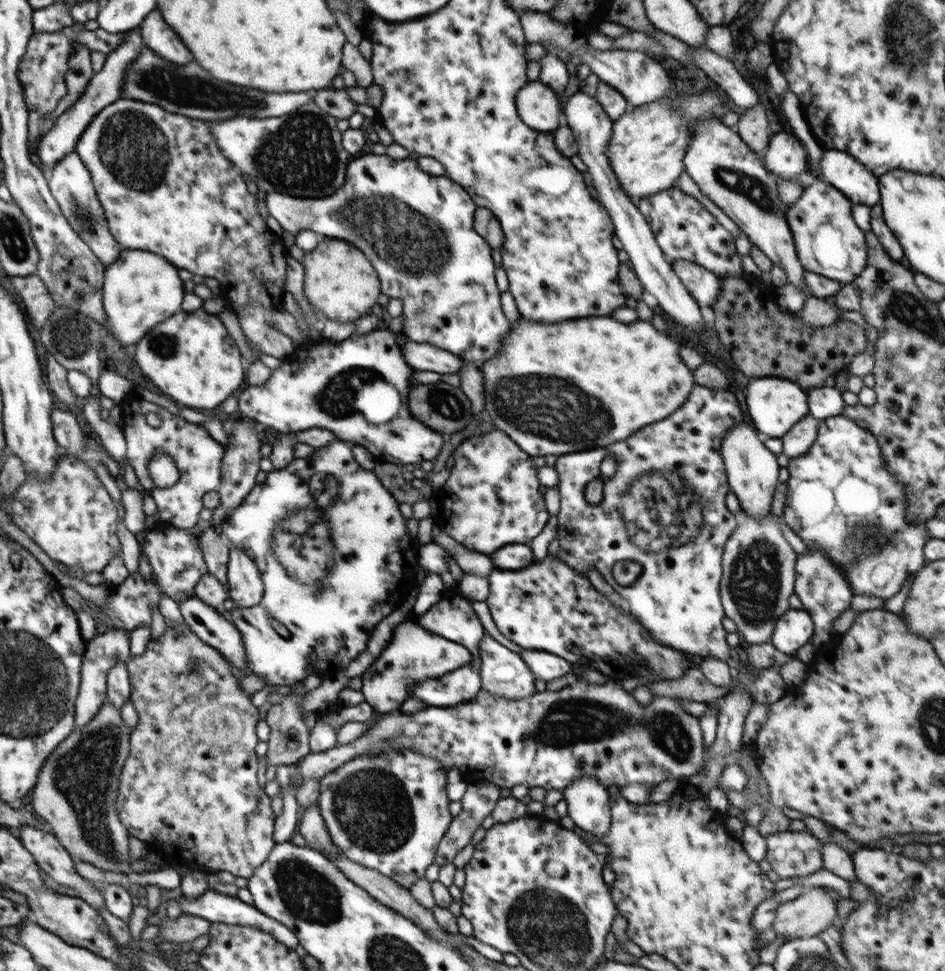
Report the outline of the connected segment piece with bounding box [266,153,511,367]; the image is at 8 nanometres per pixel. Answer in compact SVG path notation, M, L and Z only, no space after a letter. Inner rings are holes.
M374 153L357 155L348 163L346 178L341 187L332 196L322 198L296 198L284 194L268 193L266 196L266 208L268 208L269 215L275 218L285 231L294 236L303 230L311 230L321 238L338 238L359 248L375 268L378 279L380 279L380 292L386 294L390 299L399 298L402 301L402 335L409 340L420 344L432 344L459 356L463 360L473 362L478 367L482 366L493 356L496 356L503 345L503 338L510 332L511 323L506 319L500 306L501 292L498 290L498 283L496 282L495 270L497 266L492 259L492 249L474 228L473 222L477 206L466 193L466 190L457 182L450 180L449 177L430 175L422 171L414 158L397 160L392 159L388 155Z

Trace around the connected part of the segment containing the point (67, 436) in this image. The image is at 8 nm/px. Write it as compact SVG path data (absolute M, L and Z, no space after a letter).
M60 408L58 411L52 411L50 418L53 420L53 433L57 444L66 448L68 456L78 459L76 455L85 450L86 436L76 421L76 413Z

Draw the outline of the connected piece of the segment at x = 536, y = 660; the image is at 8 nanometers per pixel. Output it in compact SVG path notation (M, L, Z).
M521 649L520 658L530 667L535 679L546 682L571 674L571 664L549 652Z

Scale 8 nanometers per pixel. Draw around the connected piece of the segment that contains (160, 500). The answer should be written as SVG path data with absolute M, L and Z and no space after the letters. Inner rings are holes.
M135 393L127 395L120 404L122 410L122 432L127 445L126 458L134 470L139 483L144 489L151 491L156 503L158 521L170 523L174 528L190 531L200 522L200 507L204 496L210 491L216 491L221 486L222 463L225 460L225 448L210 438L210 434L198 426L164 410L152 402L146 402ZM156 449L163 450L174 460L178 470L178 482L170 488L158 488L150 479L148 462L156 454Z

